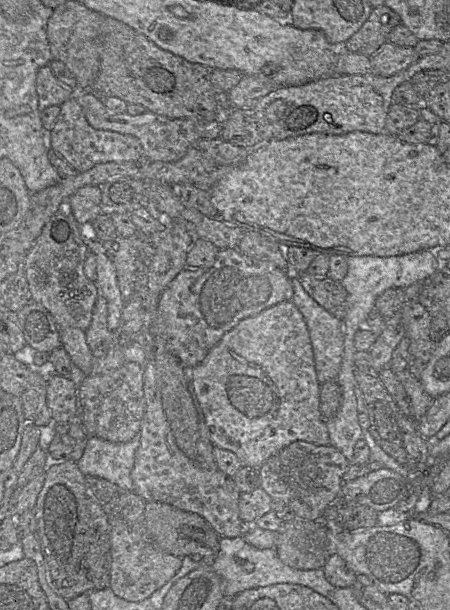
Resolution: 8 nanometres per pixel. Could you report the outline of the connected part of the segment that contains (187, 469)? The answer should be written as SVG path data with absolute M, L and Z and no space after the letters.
M155 360L146 361L144 397L146 410L140 430L140 444L135 454L131 479L134 493L146 502L163 502L204 518L221 536L243 536L246 525L239 517L240 491L233 478L220 470L206 471L195 466L177 446L162 405Z

